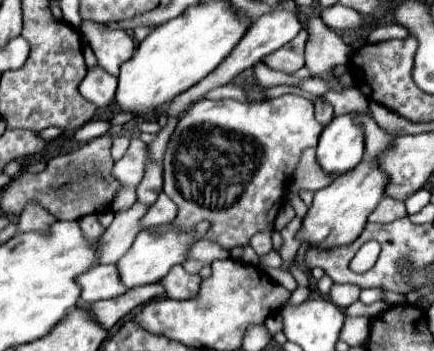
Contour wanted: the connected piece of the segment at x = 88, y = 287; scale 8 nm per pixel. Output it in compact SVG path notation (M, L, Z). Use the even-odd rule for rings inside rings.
M92 266L90 270L82 272L76 276L76 284L82 288L80 300L82 302L96 302L96 300L106 300L114 298L126 292L126 288L120 284L116 266Z

